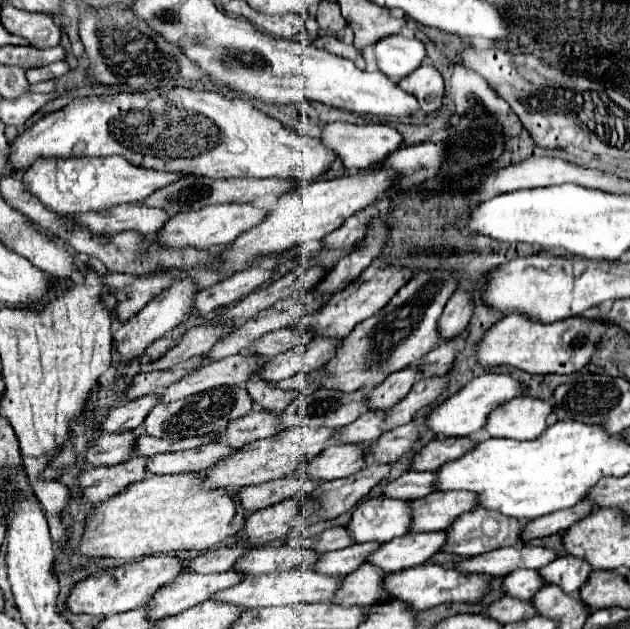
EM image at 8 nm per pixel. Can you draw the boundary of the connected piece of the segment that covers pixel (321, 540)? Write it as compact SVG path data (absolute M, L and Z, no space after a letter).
M333 527L315 537L315 545L303 547L303 549L315 549L315 553L325 553L325 551L335 551L335 549L345 549L353 545L351 537L347 535L345 527Z

